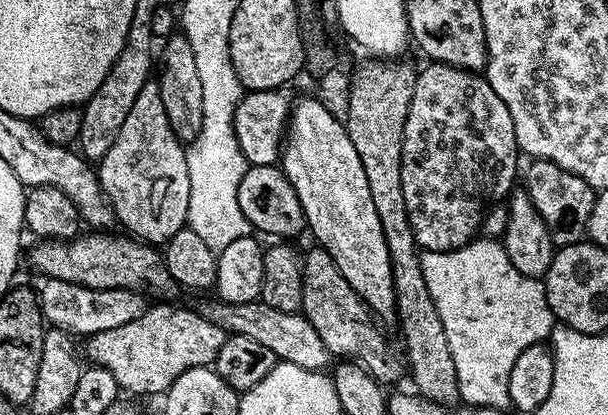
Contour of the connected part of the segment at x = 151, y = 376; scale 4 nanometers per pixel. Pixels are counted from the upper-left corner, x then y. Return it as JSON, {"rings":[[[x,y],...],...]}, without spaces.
{"rings":[[[151,306],[144,309],[137,320],[129,320],[129,324],[121,324],[121,328],[109,328],[105,332],[97,332],[86,339],[87,354],[94,365],[102,366],[110,372],[113,380],[117,380],[120,391],[131,394],[166,395],[167,389],[181,376],[181,372],[189,372],[189,368],[211,366],[217,352],[221,352],[221,344],[229,334],[217,324],[210,323],[198,309],[186,310],[183,306]]]}

